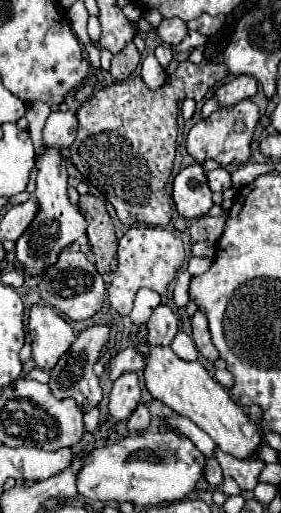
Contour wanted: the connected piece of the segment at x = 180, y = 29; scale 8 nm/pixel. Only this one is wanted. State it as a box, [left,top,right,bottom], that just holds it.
[157,17,187,45]

